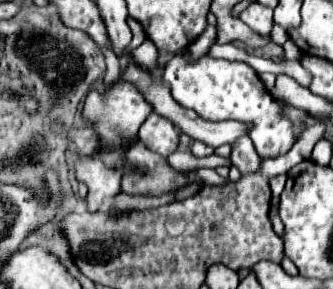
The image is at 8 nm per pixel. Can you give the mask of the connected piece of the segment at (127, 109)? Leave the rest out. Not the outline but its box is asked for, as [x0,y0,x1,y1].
[83,82,151,148]

